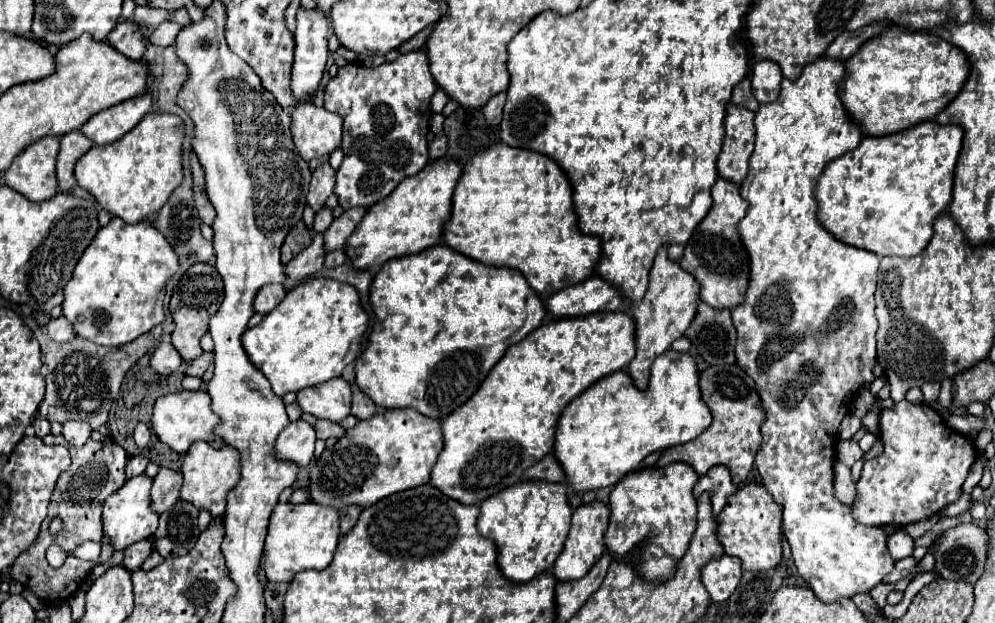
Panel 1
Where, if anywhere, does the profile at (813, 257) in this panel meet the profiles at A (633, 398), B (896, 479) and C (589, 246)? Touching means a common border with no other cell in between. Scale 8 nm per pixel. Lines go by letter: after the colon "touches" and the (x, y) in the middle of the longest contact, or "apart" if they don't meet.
A: apart
B: touches (860, 523)
C: apart

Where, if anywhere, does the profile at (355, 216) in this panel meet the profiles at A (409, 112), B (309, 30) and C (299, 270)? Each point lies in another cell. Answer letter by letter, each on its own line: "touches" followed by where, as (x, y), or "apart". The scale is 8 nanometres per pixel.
A: touches (356, 206)
B: apart
C: touches (324, 243)

